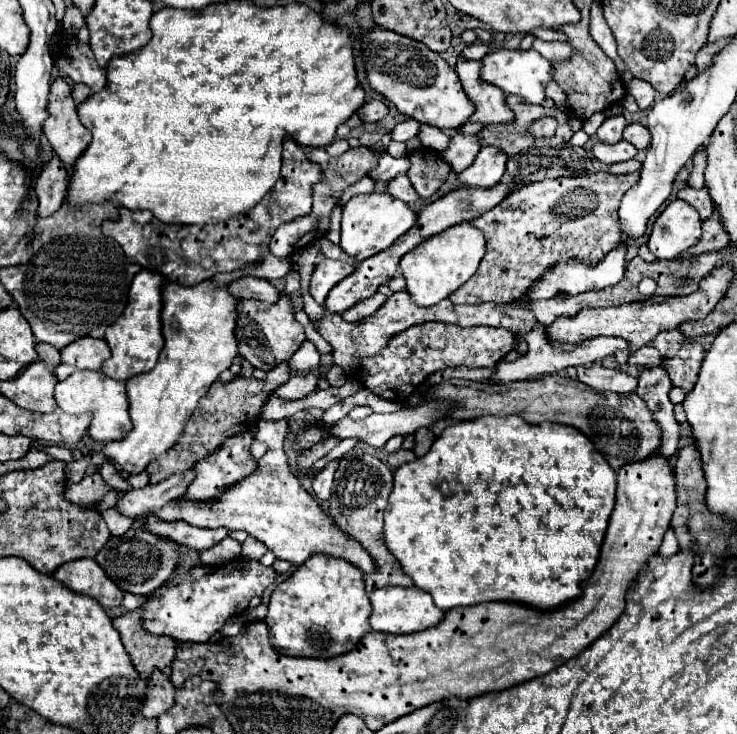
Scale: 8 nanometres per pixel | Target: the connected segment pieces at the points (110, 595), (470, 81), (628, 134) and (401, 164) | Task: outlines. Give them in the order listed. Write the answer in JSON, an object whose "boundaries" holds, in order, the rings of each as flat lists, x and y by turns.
{"boundaries":[[[94,558,66,562,54,572,54,578,78,594,92,596,104,608,114,608,122,604,124,592,106,576,106,572,102,572]],[[458,58,456,62,456,74,460,76,462,88,470,102,476,106,474,114,470,116,470,122,512,122,514,114,506,104,506,94,500,88,494,88,494,84,486,84,480,78,482,60,468,60]],[[634,122,624,128,624,140,632,142,638,150,642,150,642,148,648,148,648,144,650,144,650,132,644,124]],[[386,150,380,154,378,166,374,168,374,172,370,172,370,178,374,180,388,180,394,178,396,172,406,172,410,168,410,158,402,156,402,158,392,158]]]}

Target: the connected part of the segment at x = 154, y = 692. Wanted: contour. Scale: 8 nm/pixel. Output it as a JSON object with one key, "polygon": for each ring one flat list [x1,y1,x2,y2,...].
{"polygon":[[154,668,148,682,146,700,142,704,142,714,146,718,158,718,172,704,174,704,174,684,160,668]]}

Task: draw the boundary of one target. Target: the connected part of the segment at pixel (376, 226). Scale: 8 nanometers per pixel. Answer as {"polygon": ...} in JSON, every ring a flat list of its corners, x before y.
{"polygon":[[388,192,352,196,342,206,340,248,360,264,362,260,390,248,402,234,406,234,416,224,416,220,418,220,418,214,406,202,390,196]]}

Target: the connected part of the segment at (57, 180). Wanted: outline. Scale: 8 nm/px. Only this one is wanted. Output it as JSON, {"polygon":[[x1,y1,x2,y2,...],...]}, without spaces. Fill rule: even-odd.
{"polygon":[[52,156,40,170,38,182,36,182,36,194,38,194,38,216,50,216,56,212,64,198,66,198,66,188,68,188,68,172,62,160,58,156]]}

